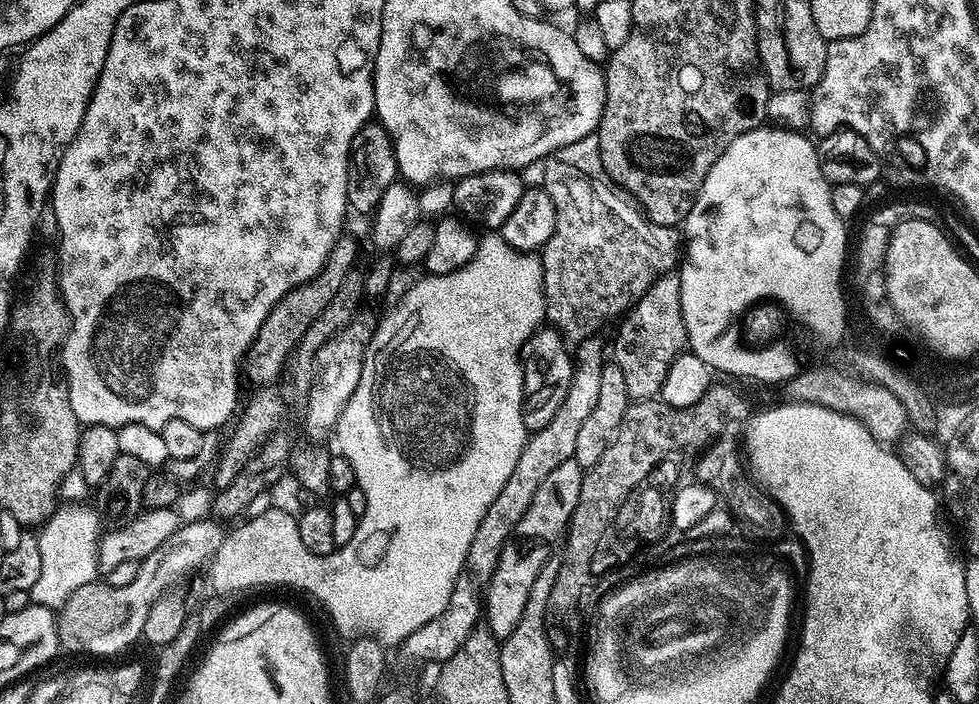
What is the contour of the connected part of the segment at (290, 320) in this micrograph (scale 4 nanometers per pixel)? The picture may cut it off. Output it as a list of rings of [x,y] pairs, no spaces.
[[[348,234],[341,236],[318,275],[310,278],[305,284],[291,288],[277,302],[274,310],[270,310],[266,322],[258,330],[254,342],[248,347],[248,352],[242,361],[243,379],[247,383],[249,380],[256,390],[264,390],[260,388],[274,383],[280,375],[280,379],[285,375],[292,358],[292,352],[298,346],[298,342],[302,342],[306,330],[310,330],[310,325],[317,320],[318,314],[322,314],[322,310],[326,310],[326,306],[334,299],[334,294],[338,294],[342,282],[346,282],[346,278],[353,275],[354,268],[352,266],[356,262],[356,244],[350,236]]]

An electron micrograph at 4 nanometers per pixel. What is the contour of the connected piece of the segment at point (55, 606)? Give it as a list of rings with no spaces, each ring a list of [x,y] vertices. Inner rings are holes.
[[[64,504],[61,506],[62,508],[57,507],[53,511],[37,533],[36,537],[41,551],[41,573],[38,574],[38,579],[29,592],[31,603],[44,605],[53,610],[63,609],[71,594],[81,586],[95,581],[100,572],[97,562],[97,550],[102,527],[100,528],[100,518],[97,512],[86,507],[88,506],[86,504]]]

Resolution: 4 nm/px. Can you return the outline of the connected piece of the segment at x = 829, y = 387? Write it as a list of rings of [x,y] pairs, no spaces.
[[[815,369],[811,375],[805,370],[800,370],[796,377],[787,381],[786,388],[792,391],[793,401],[821,404],[835,412],[854,417],[865,424],[872,437],[885,446],[892,446],[895,440],[903,441],[909,431],[908,412],[902,406],[902,402],[898,402],[898,398],[890,394],[890,390],[861,387],[860,384],[854,384],[851,380],[831,377],[830,374],[819,369]]]

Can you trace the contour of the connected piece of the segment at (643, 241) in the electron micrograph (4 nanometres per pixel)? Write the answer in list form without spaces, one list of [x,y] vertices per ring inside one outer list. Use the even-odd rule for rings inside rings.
[[[587,136],[570,142],[570,146],[562,146],[546,157],[545,168],[543,189],[550,194],[550,202],[554,202],[556,221],[554,234],[544,243],[540,256],[544,271],[544,311],[565,341],[579,342],[597,335],[599,327],[611,316],[627,313],[659,276],[677,267],[682,236],[676,228],[650,223],[631,199],[617,191],[604,173],[599,139]]]

